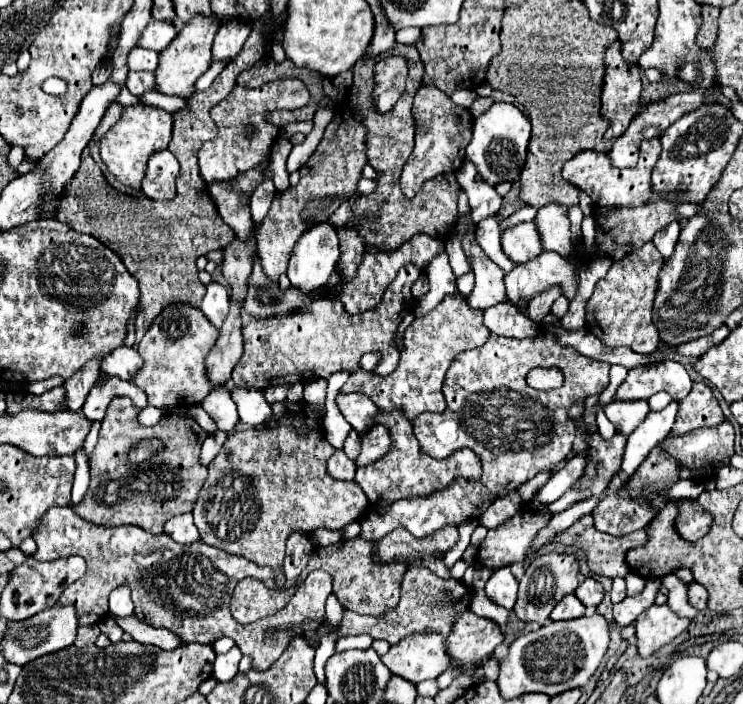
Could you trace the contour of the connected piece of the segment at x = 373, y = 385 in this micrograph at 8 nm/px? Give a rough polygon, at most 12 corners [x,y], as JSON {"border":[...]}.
{"border":[[445,296],[405,330],[389,376],[357,370],[361,392],[407,420],[443,412],[459,352],[483,346],[483,310]]}

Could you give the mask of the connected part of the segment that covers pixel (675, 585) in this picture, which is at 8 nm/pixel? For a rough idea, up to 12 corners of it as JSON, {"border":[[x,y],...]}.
{"border":[[673,574],[661,581],[675,614],[695,618],[687,602],[688,585]]}

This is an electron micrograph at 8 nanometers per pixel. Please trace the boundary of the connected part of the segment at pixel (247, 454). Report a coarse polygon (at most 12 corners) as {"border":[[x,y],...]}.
{"border":[[321,430],[233,432],[195,502],[201,540],[275,572],[291,532],[369,500]]}

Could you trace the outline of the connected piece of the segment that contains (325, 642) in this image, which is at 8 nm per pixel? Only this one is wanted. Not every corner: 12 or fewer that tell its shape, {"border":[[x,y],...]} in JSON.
{"border":[[325,636],[319,641],[314,658],[314,672],[325,682],[324,667],[335,653],[337,638]]}

